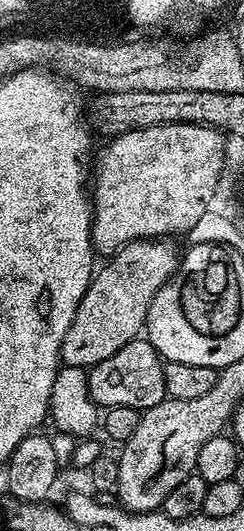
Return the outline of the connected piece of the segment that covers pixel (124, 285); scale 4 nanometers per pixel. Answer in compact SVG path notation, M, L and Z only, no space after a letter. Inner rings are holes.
M149 239L146 241L132 241L111 254L116 265L108 265L99 270L88 285L88 297L104 297L104 305L96 305L92 313L100 317L100 322L77 319L70 327L60 348L60 356L64 365L73 365L82 370L97 365L102 359L110 359L114 351L126 347L126 343L137 340L145 332L148 324L148 312L154 295L167 281L172 280L180 267L181 254L177 251L175 240ZM140 276L140 281L135 277Z

